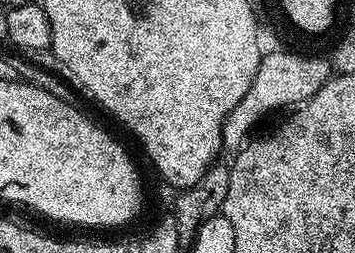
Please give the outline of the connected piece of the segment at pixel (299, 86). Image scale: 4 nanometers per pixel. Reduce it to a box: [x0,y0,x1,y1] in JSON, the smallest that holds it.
[223,56,333,151]

